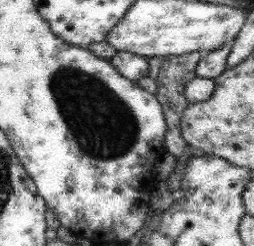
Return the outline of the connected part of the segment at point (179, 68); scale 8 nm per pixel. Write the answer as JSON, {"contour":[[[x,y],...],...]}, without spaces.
{"contour":[[[196,50],[196,52],[188,52],[188,54],[181,54],[180,56],[164,57],[160,61],[160,70],[155,79],[156,84],[156,100],[160,103],[162,114],[165,120],[164,142],[162,142],[163,152],[172,154],[174,158],[180,157],[184,147],[188,146],[181,136],[180,132],[180,117],[183,110],[186,108],[187,100],[183,93],[184,87],[187,82],[190,82],[195,77],[195,66],[204,52]]]}

